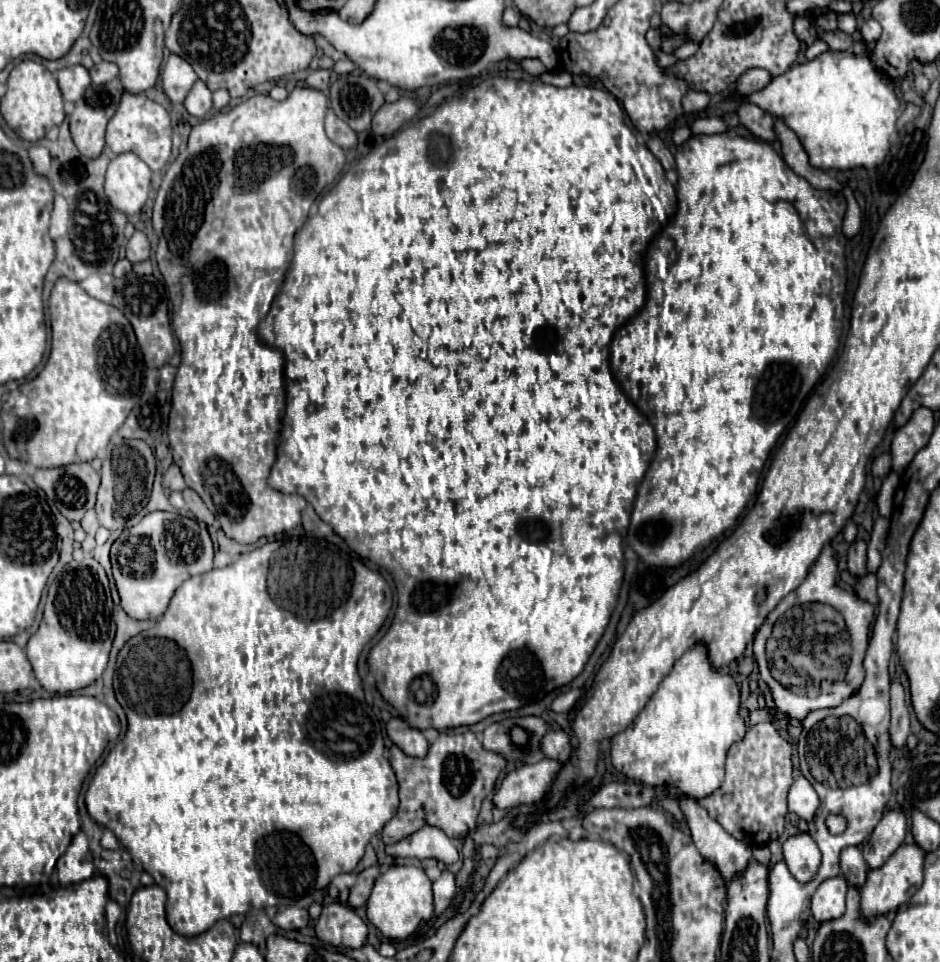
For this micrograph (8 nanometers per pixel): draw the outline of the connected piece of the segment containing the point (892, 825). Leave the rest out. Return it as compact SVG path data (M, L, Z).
M886 812L884 818L872 830L868 842L862 846L862 854L868 866L882 866L892 852L904 842L906 816L902 812Z

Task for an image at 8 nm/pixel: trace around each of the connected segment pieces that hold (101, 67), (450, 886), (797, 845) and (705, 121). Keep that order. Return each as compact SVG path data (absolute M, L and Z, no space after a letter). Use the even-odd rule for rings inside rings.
M102 62L90 70L94 84L106 84L118 76L118 66L112 62Z
M444 870L440 874L440 878L434 882L434 908L436 908L436 914L442 914L452 898L456 894L456 876L448 870Z
M808 832L790 836L784 844L784 860L788 870L798 882L808 882L814 878L820 866L820 850Z
M705 116L697 118L693 122L691 130L694 135L711 135L726 132L728 130L728 126L724 122L724 119L721 117Z

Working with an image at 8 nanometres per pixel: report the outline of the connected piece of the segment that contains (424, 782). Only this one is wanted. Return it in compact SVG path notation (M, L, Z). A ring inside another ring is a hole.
M474 732L440 734L438 740L430 744L426 758L410 758L398 746L390 746L388 760L398 778L400 806L394 818L386 822L382 830L384 844L394 844L424 824L432 824L444 830L448 838L464 838L466 834L474 832L482 800L492 796L494 784L506 766L500 754L492 754L482 748L482 742Z

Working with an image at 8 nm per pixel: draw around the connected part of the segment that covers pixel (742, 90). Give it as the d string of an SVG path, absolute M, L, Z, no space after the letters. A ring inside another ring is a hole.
M752 68L752 70L746 70L738 80L736 80L736 92L740 96L750 96L752 92L758 92L762 90L764 86L768 86L768 82L772 80L772 76L762 70L762 68Z

